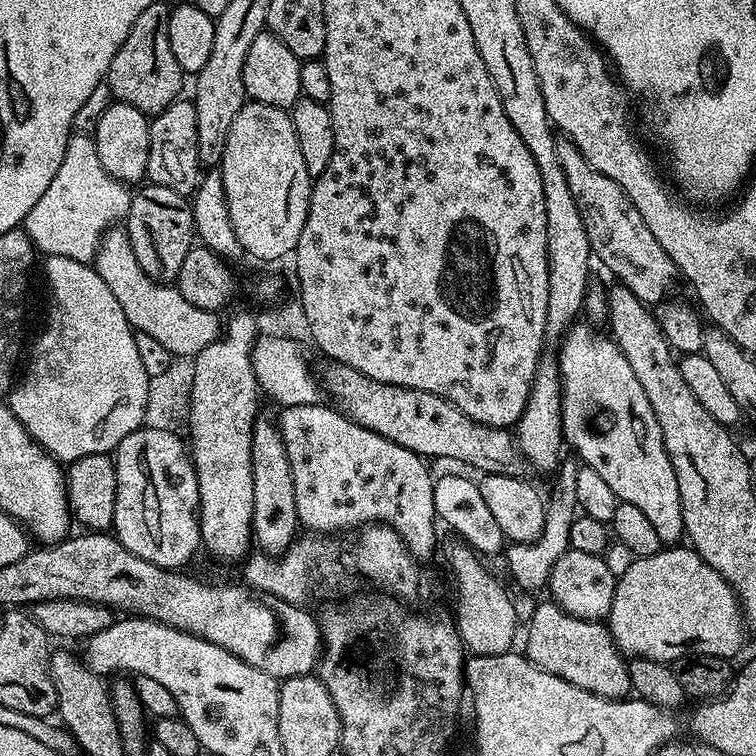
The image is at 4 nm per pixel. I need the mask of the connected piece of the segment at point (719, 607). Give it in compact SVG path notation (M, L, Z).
M664 546L659 552L631 561L633 564L619 573L614 602L610 606L607 626L614 642L625 657L650 658L671 662L683 656L710 654L733 658L740 652L746 637L744 613L740 610L740 598L729 586L726 578L714 566L710 566L691 546Z

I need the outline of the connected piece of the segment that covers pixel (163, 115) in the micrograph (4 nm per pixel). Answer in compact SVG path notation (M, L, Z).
M187 98L175 100L173 104L166 106L166 110L155 113L151 117L148 129L150 150L147 179L158 186L166 186L166 190L174 190L174 194L191 197L200 184L202 175L195 103Z

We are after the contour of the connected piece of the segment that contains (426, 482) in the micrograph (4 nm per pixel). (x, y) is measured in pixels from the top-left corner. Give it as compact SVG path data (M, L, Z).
M327 403L280 408L278 427L285 443L290 474L293 475L294 501L299 523L312 534L340 534L347 528L359 529L369 524L387 524L400 535L402 542L417 561L425 562L436 548L438 519L434 504L434 476L428 473L425 457L382 438L366 426L358 426L350 418Z

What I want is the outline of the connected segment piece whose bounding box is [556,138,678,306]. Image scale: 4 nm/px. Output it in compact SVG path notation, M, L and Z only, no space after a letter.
M557 139L556 149L558 150L558 162L562 162L562 171L566 174L566 183L570 185L570 194L574 194L574 202L578 202L578 214L582 214L582 226L586 226L586 238L590 238L593 257L599 263L601 260L616 275L615 279L625 284L642 303L656 306L667 301L673 295L672 287L676 284L676 276L678 280L678 269L670 258L670 254L662 250L658 238L650 234L650 226L646 226L638 206L630 202L626 190L622 190L622 186L614 182L614 178L606 178L606 174L598 174L598 170L594 170L594 166L586 162L586 158L580 153L578 146L574 146L572 140Z

